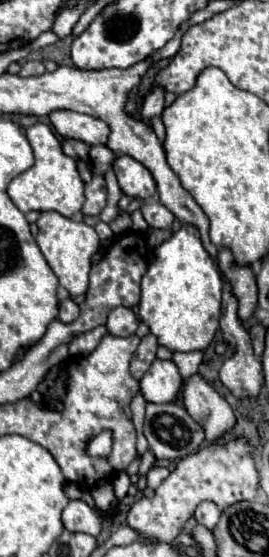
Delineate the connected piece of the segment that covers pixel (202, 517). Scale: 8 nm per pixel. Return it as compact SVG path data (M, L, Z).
M202 502L202 504L196 508L194 518L196 518L198 524L206 526L208 530L214 530L214 526L218 524L220 514L222 514L222 512L216 508L216 504L212 504L212 502Z

